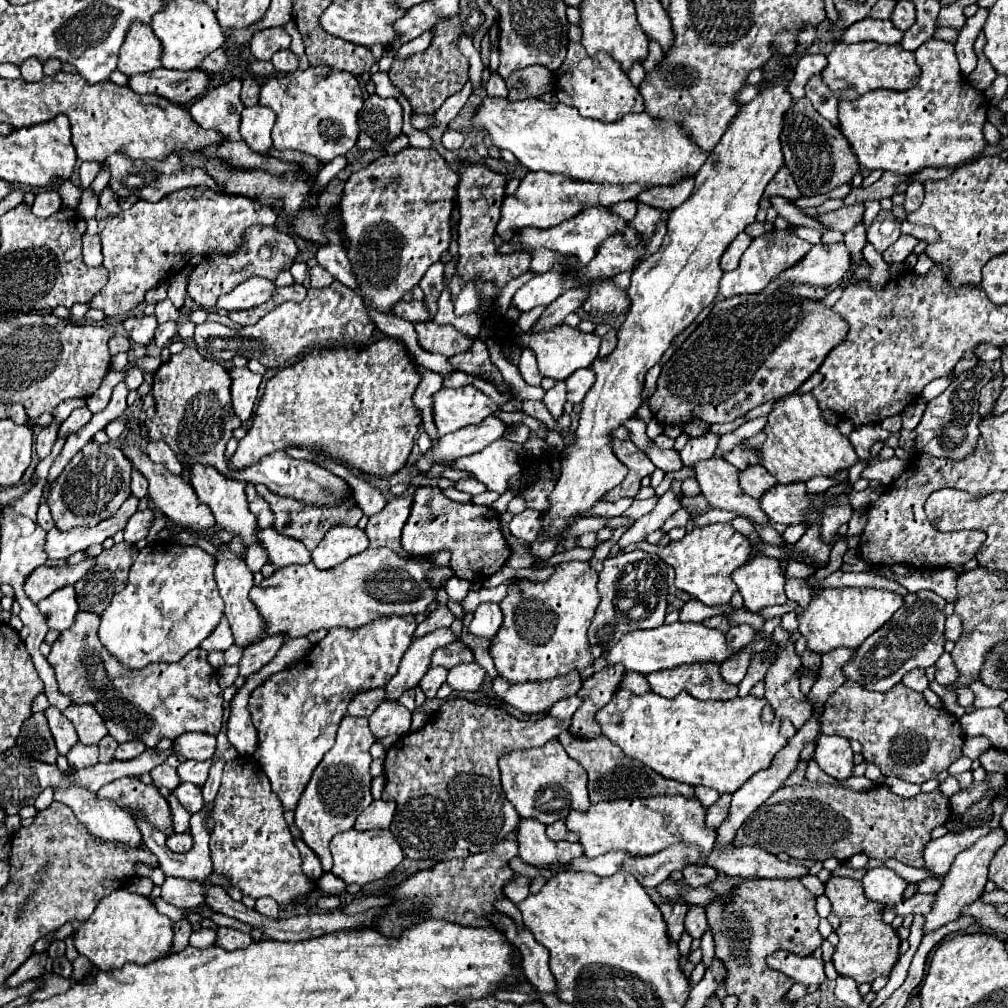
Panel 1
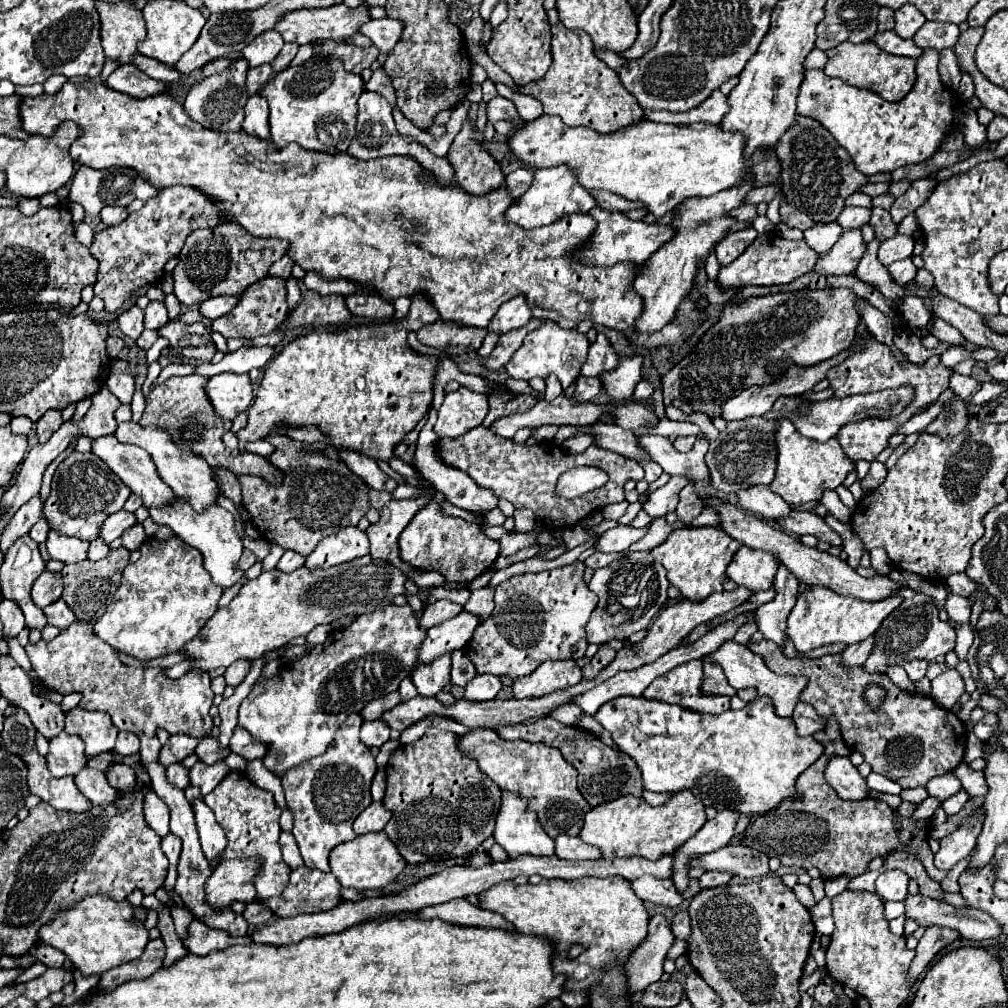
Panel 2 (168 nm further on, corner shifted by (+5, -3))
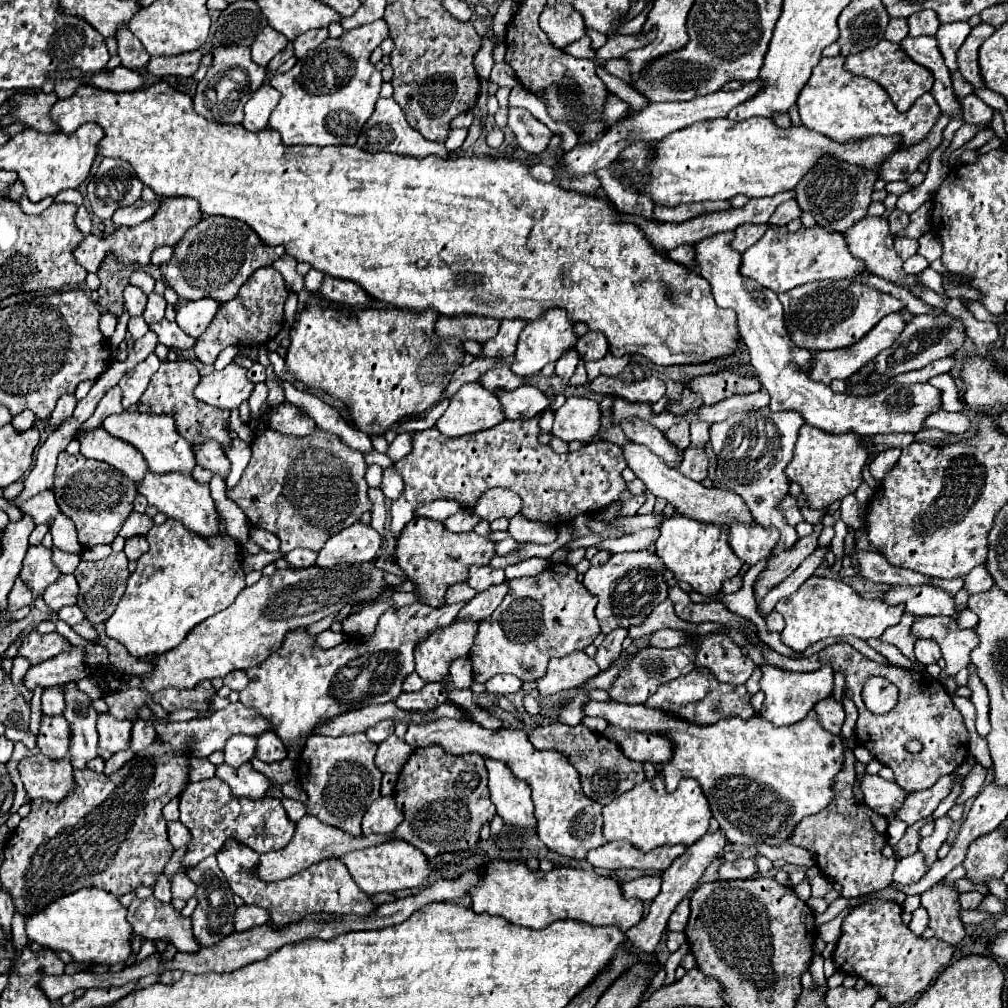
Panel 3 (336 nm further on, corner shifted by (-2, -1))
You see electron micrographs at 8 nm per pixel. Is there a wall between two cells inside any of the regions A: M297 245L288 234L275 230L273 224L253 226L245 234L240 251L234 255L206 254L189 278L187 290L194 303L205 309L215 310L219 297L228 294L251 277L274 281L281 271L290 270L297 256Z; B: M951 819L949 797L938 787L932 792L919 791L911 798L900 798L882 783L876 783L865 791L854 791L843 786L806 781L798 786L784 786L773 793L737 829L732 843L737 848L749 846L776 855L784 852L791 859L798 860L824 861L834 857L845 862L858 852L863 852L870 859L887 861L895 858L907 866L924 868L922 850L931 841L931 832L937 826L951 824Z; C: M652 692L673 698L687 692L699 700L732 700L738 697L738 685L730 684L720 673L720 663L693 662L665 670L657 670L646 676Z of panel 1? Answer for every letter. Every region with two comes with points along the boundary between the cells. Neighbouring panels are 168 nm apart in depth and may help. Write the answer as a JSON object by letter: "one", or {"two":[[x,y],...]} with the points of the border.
{"A":"one","B":"one","C":"one"}

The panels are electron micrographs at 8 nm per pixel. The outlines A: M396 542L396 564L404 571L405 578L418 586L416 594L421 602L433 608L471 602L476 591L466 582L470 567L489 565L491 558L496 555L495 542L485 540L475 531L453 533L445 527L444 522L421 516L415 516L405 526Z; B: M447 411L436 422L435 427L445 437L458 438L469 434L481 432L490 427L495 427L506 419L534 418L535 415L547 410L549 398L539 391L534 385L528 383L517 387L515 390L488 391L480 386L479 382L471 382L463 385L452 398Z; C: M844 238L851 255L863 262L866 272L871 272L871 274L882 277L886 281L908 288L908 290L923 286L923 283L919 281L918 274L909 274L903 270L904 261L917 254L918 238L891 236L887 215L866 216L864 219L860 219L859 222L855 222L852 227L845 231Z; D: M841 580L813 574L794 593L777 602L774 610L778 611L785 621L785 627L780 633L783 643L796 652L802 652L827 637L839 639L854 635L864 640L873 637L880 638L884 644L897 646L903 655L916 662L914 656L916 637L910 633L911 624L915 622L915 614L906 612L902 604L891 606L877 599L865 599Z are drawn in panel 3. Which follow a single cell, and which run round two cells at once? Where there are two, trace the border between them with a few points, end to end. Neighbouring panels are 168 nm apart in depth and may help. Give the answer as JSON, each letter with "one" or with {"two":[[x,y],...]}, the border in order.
{"A":{"two":[[466,582],[453,583],[445,591],[444,604]]},"B":{"two":[[494,392],[493,394],[500,402],[501,410],[505,417]]},"C":{"two":[[894,236],[894,251],[903,261]]},"D":{"two":[[905,611],[898,622],[889,626],[880,635],[880,638]]}}

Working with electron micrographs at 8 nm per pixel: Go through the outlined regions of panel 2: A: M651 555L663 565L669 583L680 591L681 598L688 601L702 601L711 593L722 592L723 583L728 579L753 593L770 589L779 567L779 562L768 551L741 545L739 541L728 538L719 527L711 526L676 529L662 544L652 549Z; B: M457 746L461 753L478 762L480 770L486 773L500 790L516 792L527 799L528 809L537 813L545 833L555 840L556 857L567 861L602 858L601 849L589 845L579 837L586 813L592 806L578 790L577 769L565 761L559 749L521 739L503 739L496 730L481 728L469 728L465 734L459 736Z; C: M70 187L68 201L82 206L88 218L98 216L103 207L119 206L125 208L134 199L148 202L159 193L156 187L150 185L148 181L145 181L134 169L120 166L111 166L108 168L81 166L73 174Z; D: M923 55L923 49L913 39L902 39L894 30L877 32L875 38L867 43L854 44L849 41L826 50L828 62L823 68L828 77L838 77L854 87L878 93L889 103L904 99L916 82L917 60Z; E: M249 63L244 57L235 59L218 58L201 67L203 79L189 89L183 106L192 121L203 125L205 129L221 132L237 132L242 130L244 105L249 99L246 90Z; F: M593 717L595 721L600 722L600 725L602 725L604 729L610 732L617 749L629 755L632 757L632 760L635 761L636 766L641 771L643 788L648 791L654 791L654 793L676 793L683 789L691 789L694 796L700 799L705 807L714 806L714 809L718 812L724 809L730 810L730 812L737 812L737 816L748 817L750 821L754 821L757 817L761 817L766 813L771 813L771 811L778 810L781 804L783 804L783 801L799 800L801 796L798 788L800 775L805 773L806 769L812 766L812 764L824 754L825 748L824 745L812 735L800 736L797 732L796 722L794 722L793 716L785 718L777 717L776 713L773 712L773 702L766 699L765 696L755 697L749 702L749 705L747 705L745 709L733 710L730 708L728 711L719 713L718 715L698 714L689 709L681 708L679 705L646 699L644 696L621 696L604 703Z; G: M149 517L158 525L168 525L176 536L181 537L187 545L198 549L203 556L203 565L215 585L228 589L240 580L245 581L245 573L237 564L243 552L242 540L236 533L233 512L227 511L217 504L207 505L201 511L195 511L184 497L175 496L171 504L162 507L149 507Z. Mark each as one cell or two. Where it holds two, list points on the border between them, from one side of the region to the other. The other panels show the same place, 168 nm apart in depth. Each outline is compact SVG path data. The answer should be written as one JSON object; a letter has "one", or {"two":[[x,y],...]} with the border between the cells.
{"A":{"two":[[741,545],[733,553],[731,561],[726,567],[726,574],[729,578]]},"B":{"two":[[578,837],[562,833],[555,840]]},"C":"one","D":{"two":[[871,41],[892,54],[917,59]]},"E":{"two":[[233,59],[220,72],[215,72],[203,78]]},"F":"one","G":"one"}

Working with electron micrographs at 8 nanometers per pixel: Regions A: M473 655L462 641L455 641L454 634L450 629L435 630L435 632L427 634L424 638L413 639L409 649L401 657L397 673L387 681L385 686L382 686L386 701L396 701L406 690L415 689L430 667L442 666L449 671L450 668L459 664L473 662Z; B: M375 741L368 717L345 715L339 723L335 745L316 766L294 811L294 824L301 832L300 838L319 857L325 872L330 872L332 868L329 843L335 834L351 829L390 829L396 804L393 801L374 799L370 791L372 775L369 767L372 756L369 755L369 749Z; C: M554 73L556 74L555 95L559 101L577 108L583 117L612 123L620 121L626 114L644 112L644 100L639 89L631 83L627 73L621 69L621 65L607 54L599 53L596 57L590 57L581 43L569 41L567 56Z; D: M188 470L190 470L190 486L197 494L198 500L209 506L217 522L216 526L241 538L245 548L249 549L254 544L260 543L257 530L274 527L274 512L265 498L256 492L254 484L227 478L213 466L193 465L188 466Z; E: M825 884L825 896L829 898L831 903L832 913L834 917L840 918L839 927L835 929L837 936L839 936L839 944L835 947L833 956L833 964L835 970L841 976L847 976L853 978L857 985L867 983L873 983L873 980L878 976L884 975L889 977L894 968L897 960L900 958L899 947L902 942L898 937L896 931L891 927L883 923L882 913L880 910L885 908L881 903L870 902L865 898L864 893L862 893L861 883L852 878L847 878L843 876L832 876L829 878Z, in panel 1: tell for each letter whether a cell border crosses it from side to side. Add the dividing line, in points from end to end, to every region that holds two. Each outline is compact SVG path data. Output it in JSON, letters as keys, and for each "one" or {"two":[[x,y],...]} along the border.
{"A":{"two":[[454,641],[438,647],[430,655],[430,666]]},"B":{"two":[[374,799],[356,816],[353,822],[354,828]]},"C":"one","D":{"two":[[247,483],[244,491],[248,509],[254,515],[260,527]]},"E":"one"}

